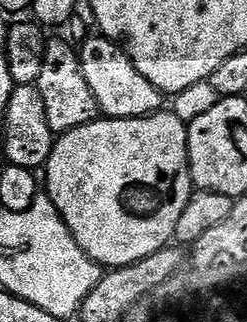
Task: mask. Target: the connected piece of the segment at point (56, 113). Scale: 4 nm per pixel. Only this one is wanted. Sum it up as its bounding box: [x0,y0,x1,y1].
[35,38,99,137]

